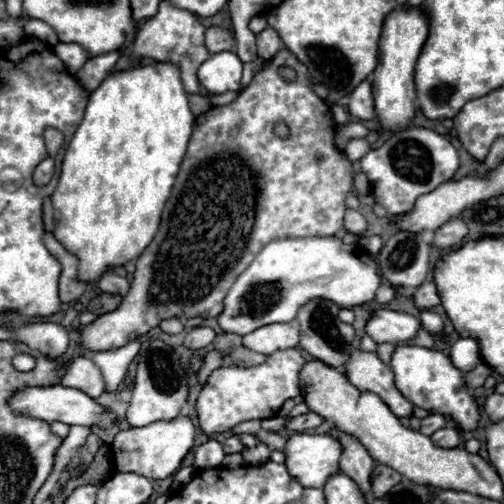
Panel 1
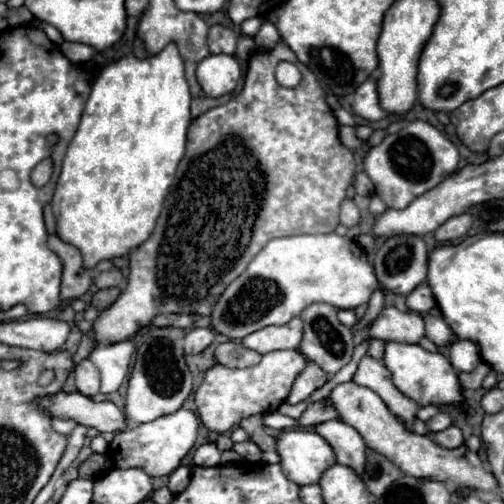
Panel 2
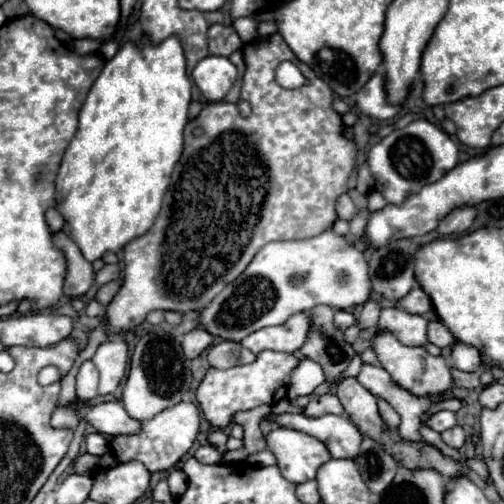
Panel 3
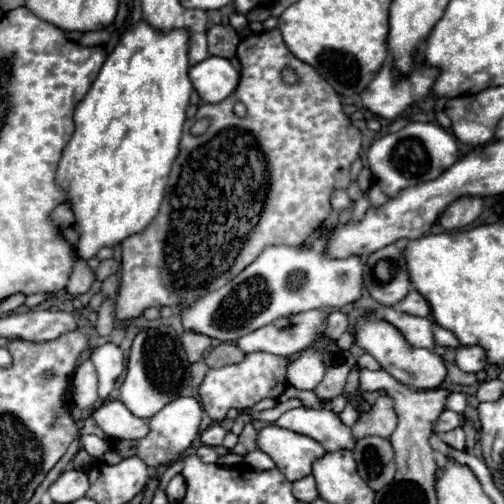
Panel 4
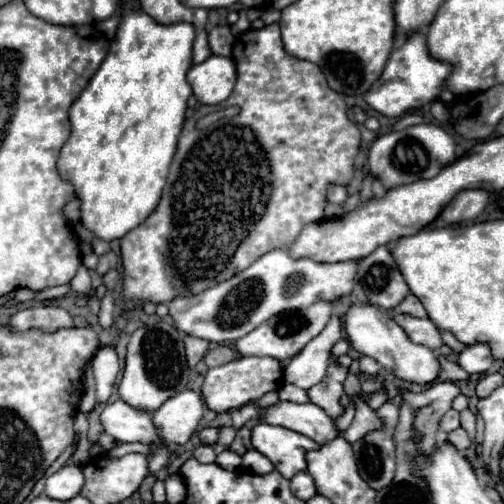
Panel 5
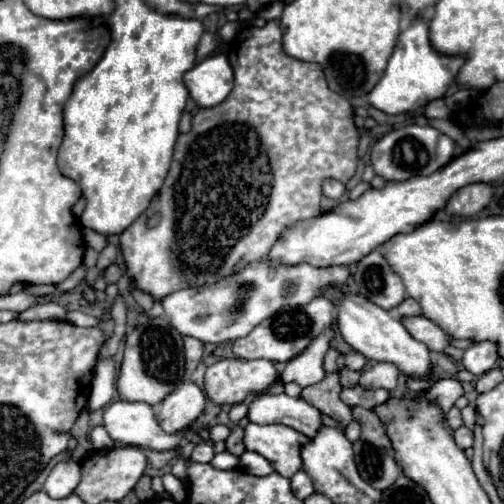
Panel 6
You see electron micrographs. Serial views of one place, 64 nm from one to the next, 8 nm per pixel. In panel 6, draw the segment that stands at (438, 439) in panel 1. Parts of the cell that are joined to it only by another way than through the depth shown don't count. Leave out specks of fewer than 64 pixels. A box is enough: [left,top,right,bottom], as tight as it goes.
[454,426,472,450]

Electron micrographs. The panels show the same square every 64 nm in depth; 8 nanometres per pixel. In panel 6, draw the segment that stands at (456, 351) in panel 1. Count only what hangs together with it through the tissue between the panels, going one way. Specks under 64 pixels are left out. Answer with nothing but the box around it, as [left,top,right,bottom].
[462,342,498,376]

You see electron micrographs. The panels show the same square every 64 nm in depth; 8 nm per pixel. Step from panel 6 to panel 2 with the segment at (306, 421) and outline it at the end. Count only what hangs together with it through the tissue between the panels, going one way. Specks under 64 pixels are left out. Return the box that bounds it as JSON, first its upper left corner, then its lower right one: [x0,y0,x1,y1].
[264,412,366,476]

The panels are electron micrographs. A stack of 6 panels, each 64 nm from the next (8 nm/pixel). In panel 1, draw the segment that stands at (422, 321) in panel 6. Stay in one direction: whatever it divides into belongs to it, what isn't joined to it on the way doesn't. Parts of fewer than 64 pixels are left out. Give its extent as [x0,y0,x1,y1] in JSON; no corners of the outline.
[364,308,420,344]

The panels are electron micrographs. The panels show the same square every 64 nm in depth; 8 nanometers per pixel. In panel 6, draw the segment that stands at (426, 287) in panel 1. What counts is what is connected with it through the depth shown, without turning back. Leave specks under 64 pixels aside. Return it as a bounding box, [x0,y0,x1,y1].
[396,296,422,316]

